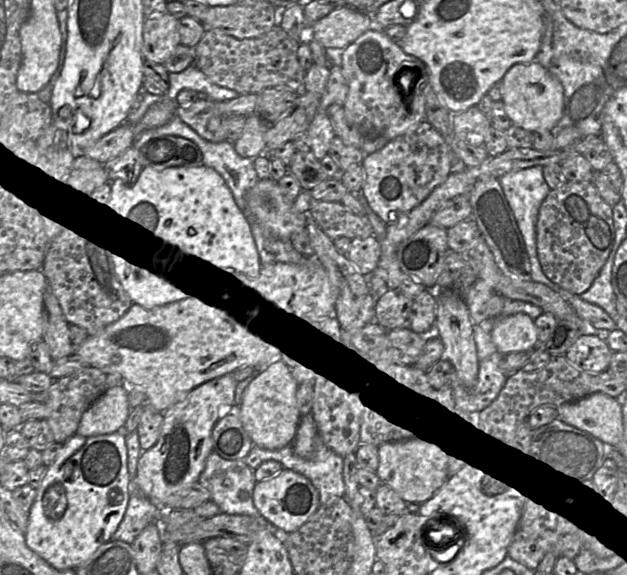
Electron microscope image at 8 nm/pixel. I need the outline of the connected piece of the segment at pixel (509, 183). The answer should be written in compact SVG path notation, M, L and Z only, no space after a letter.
M534 166L526 169L516 170L503 175L500 179L500 184L505 195L505 198L513 212L513 215L517 221L519 230L523 236L527 254L531 266L531 280L537 283L541 283L557 294L561 292L569 292L564 290L560 286L554 284L548 279L539 262L536 246L536 223L538 219L538 213L541 204L551 191L547 185L543 176L543 166Z

